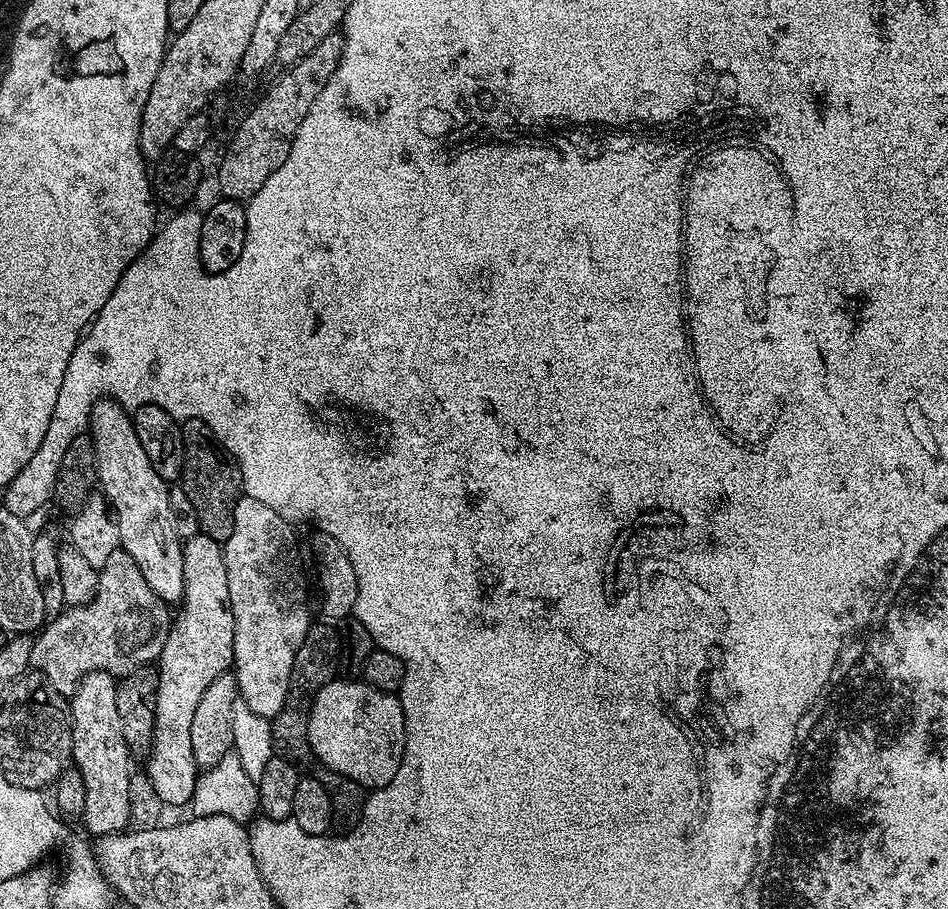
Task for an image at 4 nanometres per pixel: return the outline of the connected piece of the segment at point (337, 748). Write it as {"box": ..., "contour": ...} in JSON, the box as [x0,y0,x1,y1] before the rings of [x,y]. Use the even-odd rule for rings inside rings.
{"box":[308,678,404,790],"contour":[[[334,678],[312,699],[308,745],[323,767],[358,782],[365,790],[386,786],[398,774],[404,753],[404,711],[399,695],[356,680]]]}

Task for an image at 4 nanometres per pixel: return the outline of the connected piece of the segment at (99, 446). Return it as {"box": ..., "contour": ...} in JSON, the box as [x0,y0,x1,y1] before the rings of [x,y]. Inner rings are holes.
{"box":[90,398,184,606],"contour":[[[101,398],[92,406],[90,435],[95,452],[95,479],[98,481],[99,487],[104,487],[103,495],[106,497],[120,529],[120,548],[128,552],[130,558],[134,558],[134,562],[142,570],[142,578],[146,578],[146,582],[150,582],[150,590],[154,590],[154,594],[158,594],[160,600],[169,606],[183,601],[184,567],[182,558],[184,549],[174,530],[174,516],[168,497],[169,485],[162,478],[158,478],[154,466],[150,466],[150,458],[146,458],[146,450],[142,450],[142,442],[138,442],[138,434],[134,434],[131,415],[123,404],[111,398]]]}

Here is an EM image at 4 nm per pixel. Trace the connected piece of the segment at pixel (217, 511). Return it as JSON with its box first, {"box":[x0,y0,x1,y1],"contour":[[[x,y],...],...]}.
{"box":[178,420,242,541],"contour":[[[185,420],[180,424],[180,437],[184,447],[184,465],[178,481],[179,487],[184,489],[186,498],[190,498],[190,506],[194,506],[194,514],[198,514],[200,532],[218,541],[230,538],[230,530],[234,530],[234,506],[242,495],[242,481],[240,467],[236,461],[216,443],[216,435],[200,420]]]}

